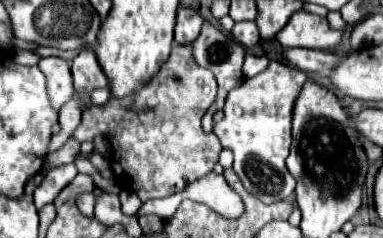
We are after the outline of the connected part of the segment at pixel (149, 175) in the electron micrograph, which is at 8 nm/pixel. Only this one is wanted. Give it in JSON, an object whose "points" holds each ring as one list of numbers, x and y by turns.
{"points":[[173,46,171,58,135,98,127,98,127,102,109,98,105,106,87,106,73,138,83,143,93,141,97,134,105,136,113,148,113,174,127,182,141,200,167,198,213,172,219,162,223,150,219,140,215,134,205,136,201,128,201,118,215,96,215,76,191,62,189,46]]}

